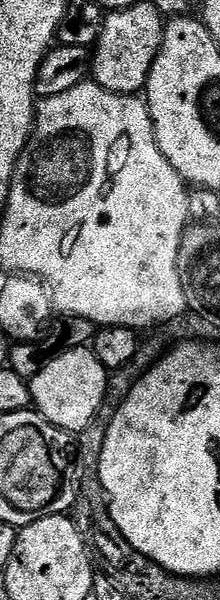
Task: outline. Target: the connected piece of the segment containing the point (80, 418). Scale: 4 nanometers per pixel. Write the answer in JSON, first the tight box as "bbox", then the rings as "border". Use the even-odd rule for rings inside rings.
{"bbox":[30,347,109,433],"border":[[[88,347],[70,349],[54,357],[54,361],[46,364],[42,373],[31,379],[30,390],[35,410],[55,427],[78,433],[86,429],[86,425],[90,425],[96,415],[101,414],[108,398],[109,374],[102,361],[98,361],[95,350]]]}

